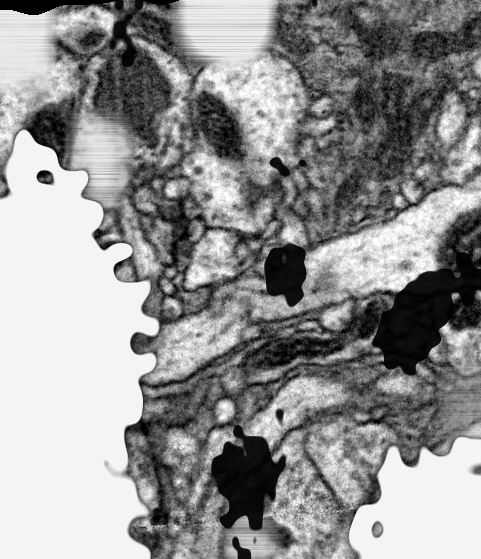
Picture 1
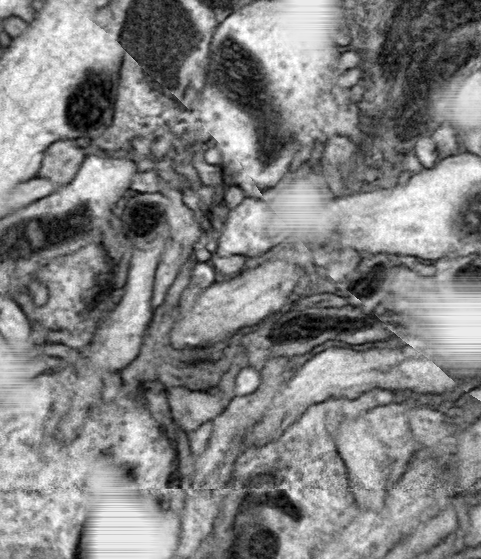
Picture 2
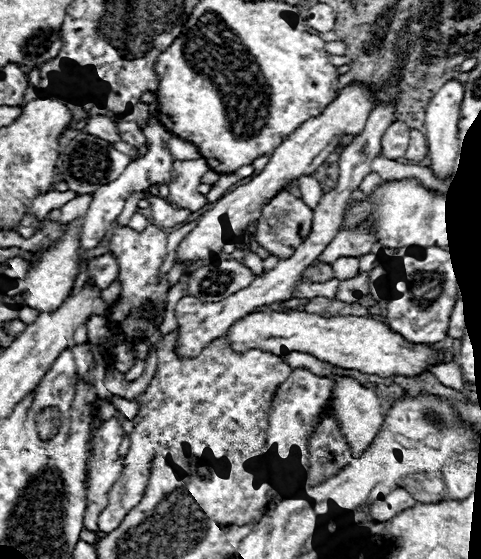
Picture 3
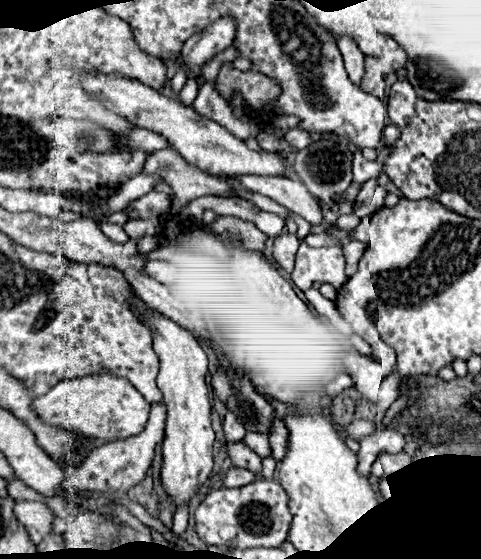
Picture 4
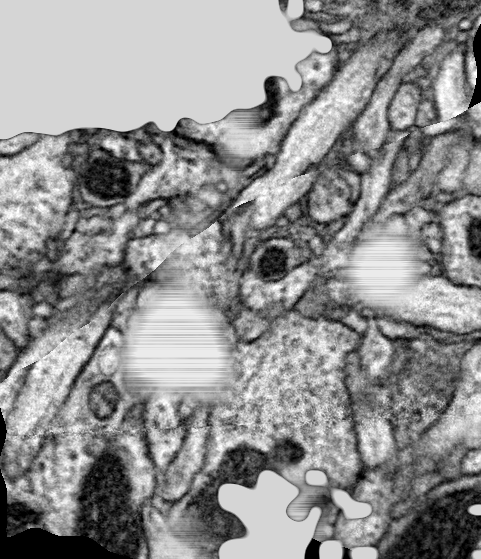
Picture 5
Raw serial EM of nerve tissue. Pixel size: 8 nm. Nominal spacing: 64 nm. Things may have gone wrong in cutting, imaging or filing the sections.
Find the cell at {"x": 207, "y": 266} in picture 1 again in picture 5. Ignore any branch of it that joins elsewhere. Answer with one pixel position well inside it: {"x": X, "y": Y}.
{"x": 212, "y": 197}

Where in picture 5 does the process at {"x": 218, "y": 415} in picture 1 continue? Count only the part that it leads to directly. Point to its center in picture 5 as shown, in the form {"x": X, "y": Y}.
{"x": 281, "y": 432}

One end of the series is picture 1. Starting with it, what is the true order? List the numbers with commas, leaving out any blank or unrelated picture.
1, 2, 4, 3, 5

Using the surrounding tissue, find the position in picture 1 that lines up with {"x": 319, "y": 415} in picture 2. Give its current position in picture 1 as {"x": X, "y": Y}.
{"x": 298, "y": 440}

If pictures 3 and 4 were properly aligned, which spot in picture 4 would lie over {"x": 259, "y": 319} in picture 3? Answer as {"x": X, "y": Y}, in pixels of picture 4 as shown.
{"x": 195, "y": 358}

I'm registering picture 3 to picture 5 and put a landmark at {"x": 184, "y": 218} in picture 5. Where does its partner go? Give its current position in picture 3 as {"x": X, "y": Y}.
{"x": 162, "y": 215}

